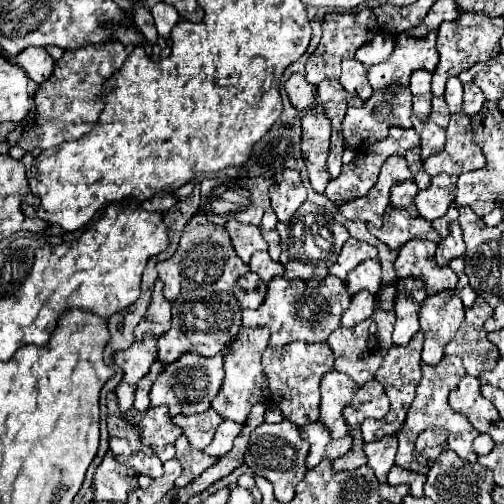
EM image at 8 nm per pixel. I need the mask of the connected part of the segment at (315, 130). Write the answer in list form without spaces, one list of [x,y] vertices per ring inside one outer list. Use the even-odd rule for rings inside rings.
[[[308,112],[302,116],[302,158],[316,192],[324,192],[328,184],[326,156],[330,144],[328,118],[322,112]]]

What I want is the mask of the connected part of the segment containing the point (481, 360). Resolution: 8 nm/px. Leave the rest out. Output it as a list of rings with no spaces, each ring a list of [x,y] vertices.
[[[478,296],[474,306],[466,310],[466,320],[456,332],[454,340],[444,348],[446,354],[462,358],[466,374],[470,376],[480,376],[482,372],[490,372],[500,358],[496,346],[486,338],[484,332],[484,322],[490,316],[492,316],[492,306],[482,296]]]

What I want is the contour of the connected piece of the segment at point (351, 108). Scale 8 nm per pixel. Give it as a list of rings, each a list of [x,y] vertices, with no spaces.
[[[392,86],[392,92],[384,94],[384,92],[374,92],[370,100],[360,100],[360,98],[352,98],[348,102],[348,110],[342,122],[342,134],[344,134],[344,148],[352,148],[358,150],[370,142],[378,142],[384,140],[384,136],[388,136],[388,130],[392,126],[400,126],[400,128],[412,128],[412,92],[410,88],[400,88],[400,86]]]

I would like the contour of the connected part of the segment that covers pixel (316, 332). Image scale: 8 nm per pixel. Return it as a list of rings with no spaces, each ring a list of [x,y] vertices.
[[[276,276],[266,290],[264,302],[256,310],[242,310],[242,326],[266,326],[272,334],[274,348],[282,348],[292,340],[302,342],[326,342],[332,330],[340,326],[340,318],[350,306],[350,296],[344,292],[344,282],[336,276],[326,276],[322,282],[286,280]]]

